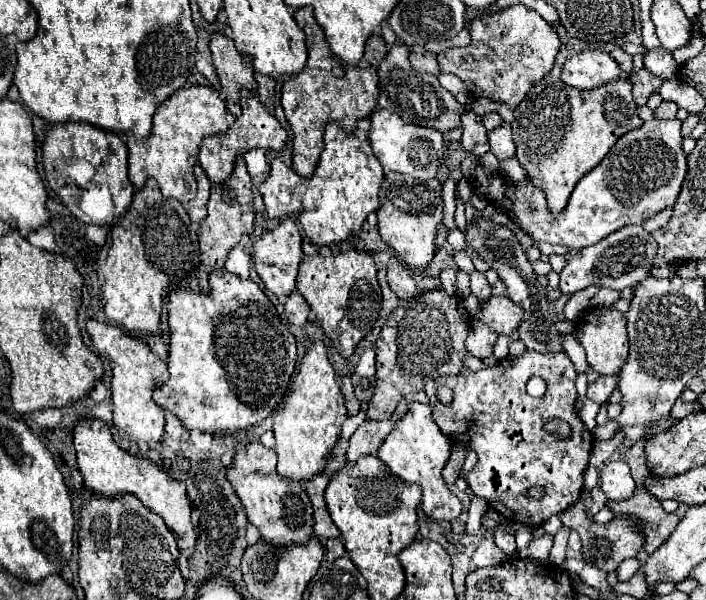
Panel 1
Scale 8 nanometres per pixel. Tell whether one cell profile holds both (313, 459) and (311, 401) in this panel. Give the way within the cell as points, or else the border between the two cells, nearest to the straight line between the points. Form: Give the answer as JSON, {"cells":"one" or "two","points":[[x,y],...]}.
{"cells":"one","points":[[295,429]]}

